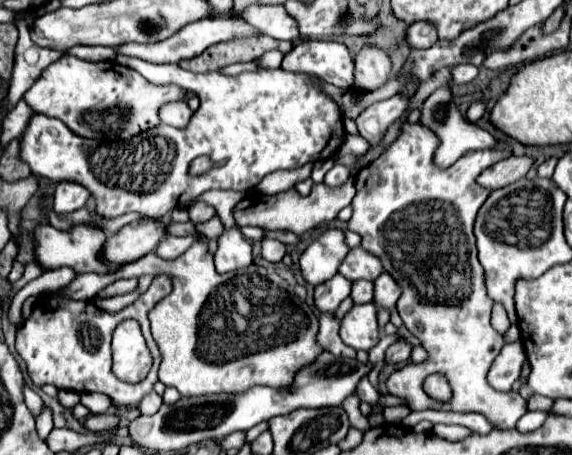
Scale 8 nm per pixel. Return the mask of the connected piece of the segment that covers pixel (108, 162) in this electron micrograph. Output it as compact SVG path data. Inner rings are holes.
M117 55L121 65L127 65L147 77L151 83L175 84L199 95L201 105L193 113L189 125L185 129L175 129L171 125L157 125L151 131L143 131L131 139L119 139L115 143L99 143L95 139L87 139L75 135L63 121L33 115L23 137L21 137L21 159L29 163L35 175L47 177L55 183L73 181L83 185L93 197L97 213L105 219L113 219L123 213L139 211L145 217L161 217L173 207L177 207L181 195L183 205L197 195L209 189L233 189L233 191L249 191L253 189L265 175L279 169L295 169L303 167L309 161L325 161L337 153L341 141L345 139L343 117L339 105L321 91L321 79L317 75L293 73L285 69L259 69L247 71L237 77L221 75L221 73L197 73L183 70L178 65L155 65L141 61L137 57ZM207 155L215 167L211 167L203 175L191 175L189 165L195 157Z

